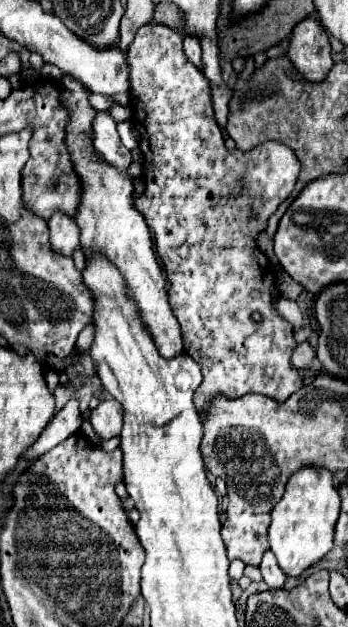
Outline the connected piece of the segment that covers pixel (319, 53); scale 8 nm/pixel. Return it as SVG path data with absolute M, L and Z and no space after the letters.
M307 17L295 25L287 51L297 71L309 81L321 81L331 69L329 35L317 17Z

